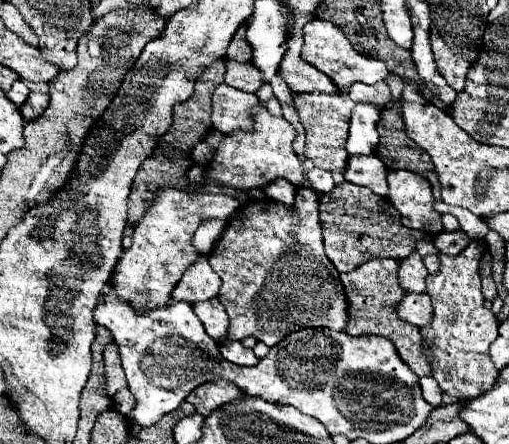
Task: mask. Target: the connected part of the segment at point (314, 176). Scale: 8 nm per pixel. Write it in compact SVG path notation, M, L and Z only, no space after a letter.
M312 168L312 170L308 170L306 178L310 182L310 188L316 190L316 192L320 192L320 194L326 194L326 192L330 192L336 186L334 180L332 180L332 174L328 170Z

